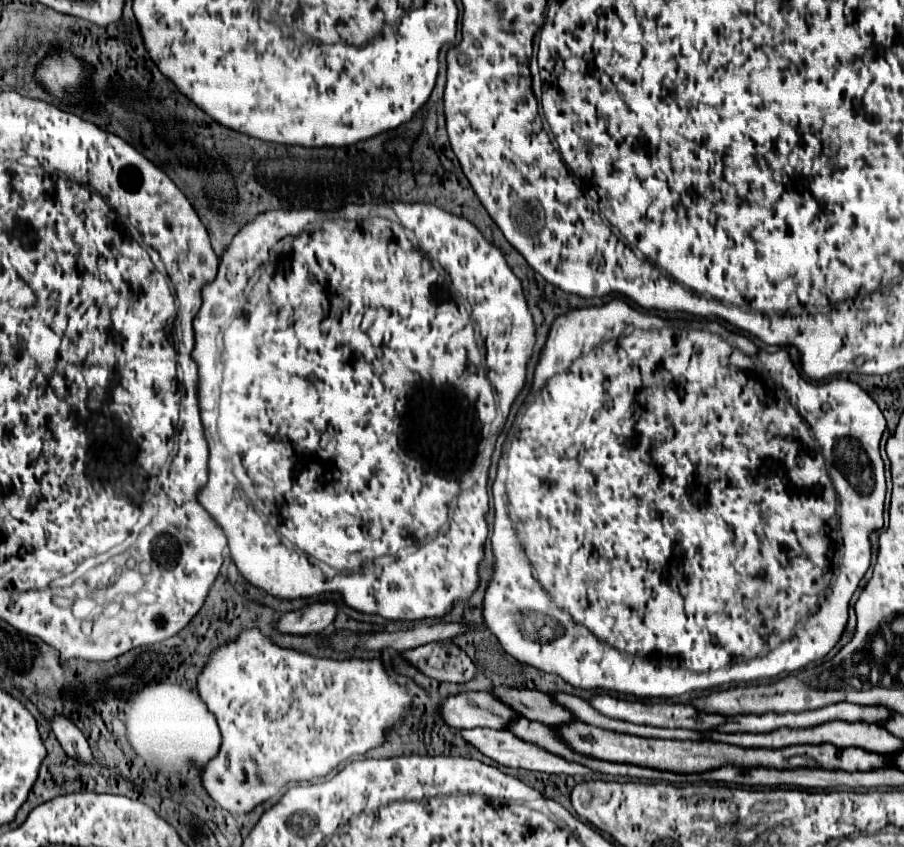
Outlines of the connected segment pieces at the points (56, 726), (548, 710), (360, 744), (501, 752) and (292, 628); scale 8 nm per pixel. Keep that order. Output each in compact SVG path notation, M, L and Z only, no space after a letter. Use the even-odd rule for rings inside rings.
M53 716L51 728L53 728L59 744L63 746L63 750L71 758L75 758L75 760L79 760L83 764L93 764L95 762L85 736L81 734L81 730L69 718L65 718L65 716Z
M495 686L493 694L501 698L505 704L513 706L523 718L539 720L551 726L563 726L575 722L575 716L567 708L561 708L561 704L557 704L557 700L553 700L553 696L545 692Z
M259 628L243 630L235 640L213 650L197 676L197 690L201 700L207 702L207 708L217 716L222 735L217 756L199 772L201 782L207 794L223 810L233 814L251 812L257 804L273 798L287 782L325 778L343 760L381 746L387 732L401 722L413 706L411 694L405 686L389 678L381 658L313 658L307 652L277 646L271 638L261 634ZM237 720L247 726L233 726Z
M473 728L473 730L459 730L459 734L471 742L479 752L483 752L485 756L489 756L491 760L503 764L503 766L511 766L511 768L525 768L525 770L537 770L537 772L547 772L547 774L593 774L589 768L577 764L577 762L567 762L561 756L555 756L551 752L547 752L545 748L533 744L533 742L525 742L519 736L513 736L513 732L509 730L491 730L491 728Z
M315 602L281 616L277 628L283 634L319 634L333 624L335 616L335 602Z

